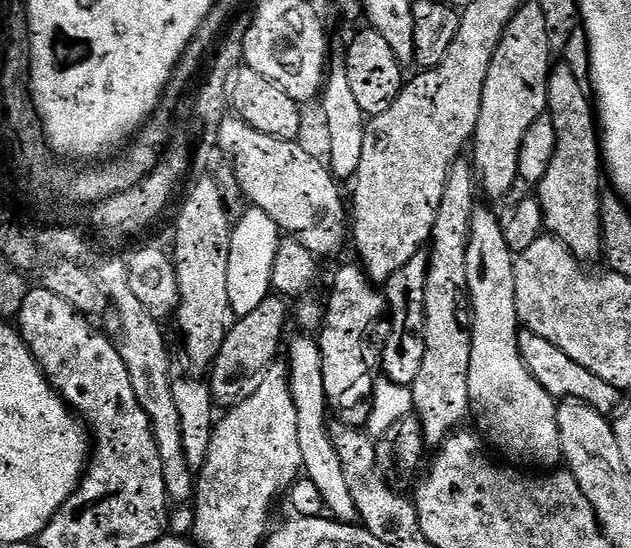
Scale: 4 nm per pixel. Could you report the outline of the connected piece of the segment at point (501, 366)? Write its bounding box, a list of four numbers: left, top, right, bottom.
[467,208,562,471]

